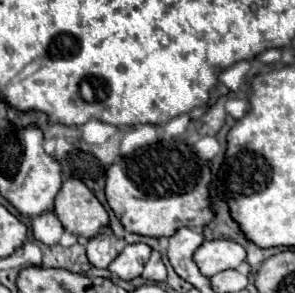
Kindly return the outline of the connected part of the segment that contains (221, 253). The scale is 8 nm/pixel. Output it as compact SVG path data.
M210 240L194 252L194 262L202 276L214 276L222 270L238 268L246 260L246 252L234 240Z

